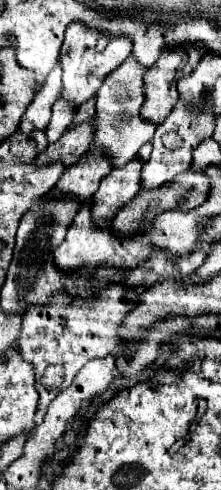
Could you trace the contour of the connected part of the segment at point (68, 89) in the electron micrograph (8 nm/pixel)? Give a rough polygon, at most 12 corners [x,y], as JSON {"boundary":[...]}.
{"boundary":[[72,23],[60,47],[60,97],[96,97],[132,41]]}

